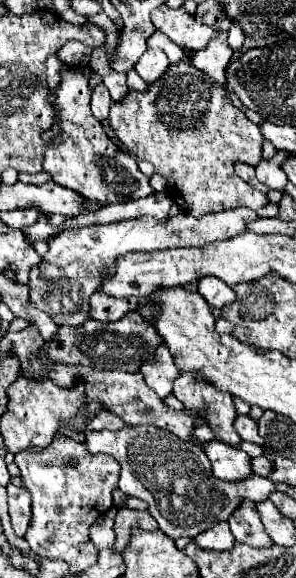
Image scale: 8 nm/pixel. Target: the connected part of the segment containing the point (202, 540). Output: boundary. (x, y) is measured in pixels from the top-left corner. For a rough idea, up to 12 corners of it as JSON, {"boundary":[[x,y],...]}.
{"boundary":[[220,522],[194,542],[208,550],[232,550],[236,538]]}

